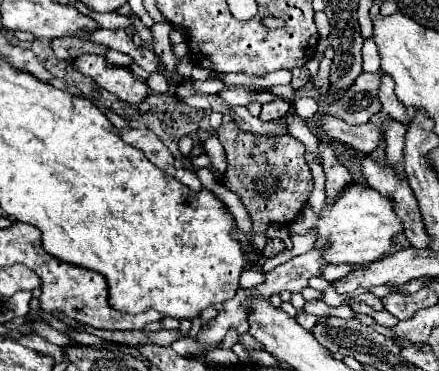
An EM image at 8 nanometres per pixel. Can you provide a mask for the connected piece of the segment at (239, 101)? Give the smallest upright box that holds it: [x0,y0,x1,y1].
[218,87,276,105]

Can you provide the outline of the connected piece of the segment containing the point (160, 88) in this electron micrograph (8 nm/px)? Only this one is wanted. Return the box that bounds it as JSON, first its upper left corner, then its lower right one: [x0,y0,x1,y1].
[146,73,170,93]

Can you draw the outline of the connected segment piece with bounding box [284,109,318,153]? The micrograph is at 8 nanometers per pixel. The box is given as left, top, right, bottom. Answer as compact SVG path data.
M288 111L288 115L284 115L284 123L286 123L286 129L292 137L296 137L298 141L304 143L304 147L312 153L318 153L318 141L316 141L316 135L310 131L310 127L296 115L296 111Z

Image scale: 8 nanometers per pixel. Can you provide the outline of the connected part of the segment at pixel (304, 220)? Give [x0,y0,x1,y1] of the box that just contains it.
[290,185,404,265]

